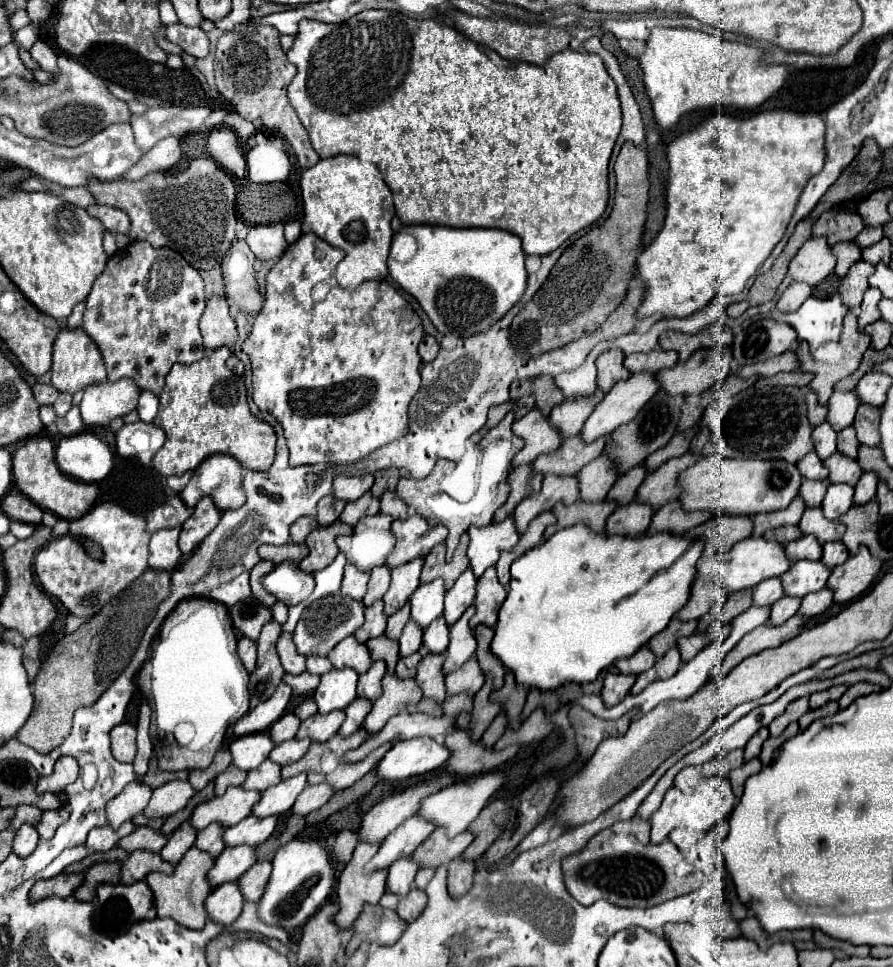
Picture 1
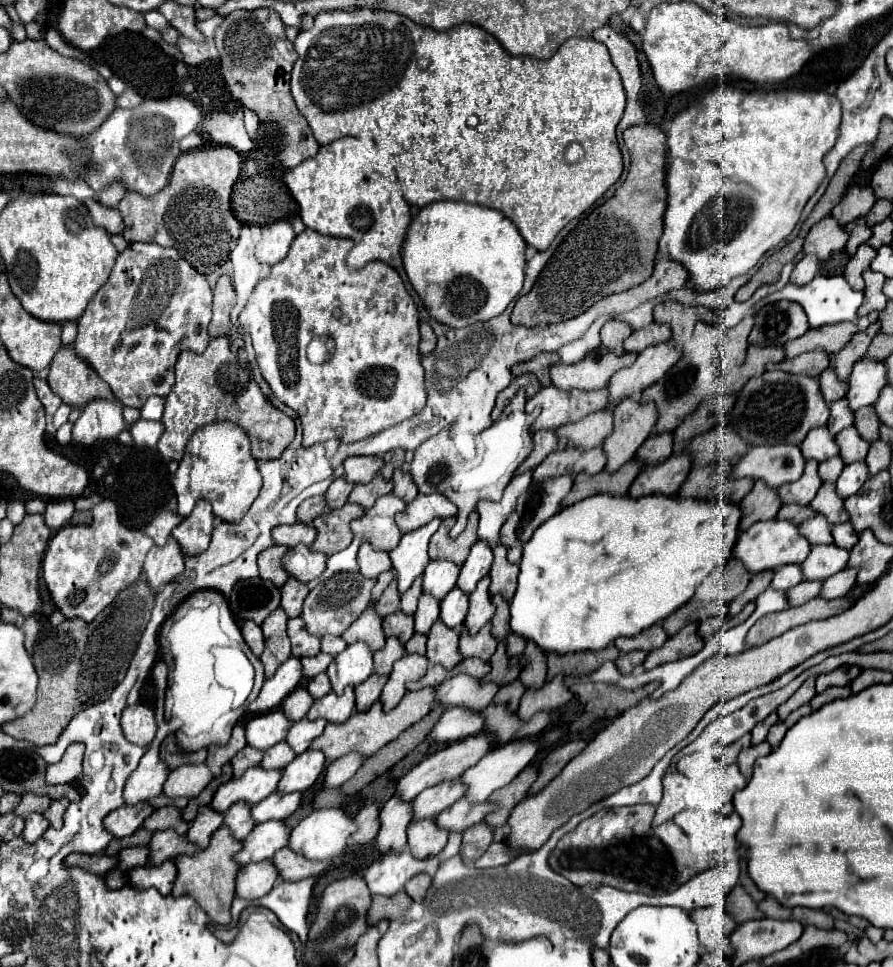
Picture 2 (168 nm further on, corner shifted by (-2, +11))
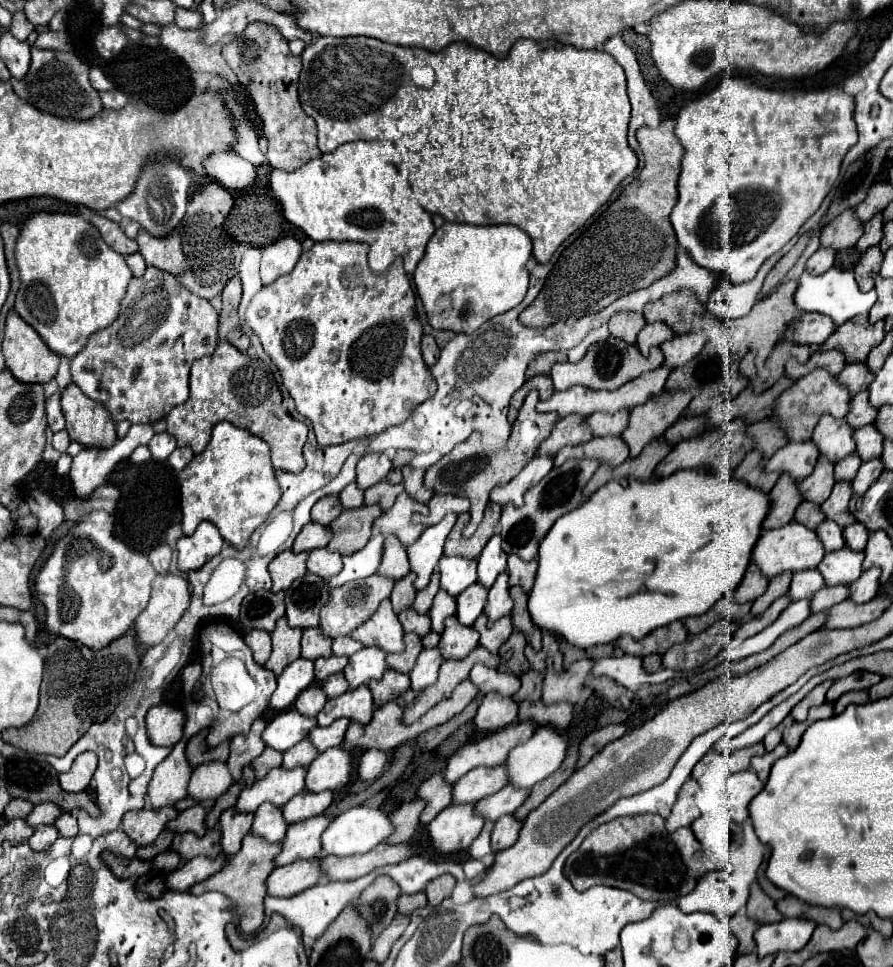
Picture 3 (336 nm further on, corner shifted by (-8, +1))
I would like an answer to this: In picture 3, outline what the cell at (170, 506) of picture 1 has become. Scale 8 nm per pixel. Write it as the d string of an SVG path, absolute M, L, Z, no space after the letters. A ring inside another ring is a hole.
M163 543L163 545L155 547L155 549L149 553L149 561L153 563L153 567L155 567L155 571L157 571L157 573L165 575L165 573L169 571L171 553L173 553L173 551L171 551L171 547L169 547L167 543Z

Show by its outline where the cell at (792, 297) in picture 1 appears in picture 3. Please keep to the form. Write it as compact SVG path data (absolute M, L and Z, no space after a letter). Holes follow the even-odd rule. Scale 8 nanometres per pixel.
M819 247L817 253L813 253L813 257L807 261L807 271L811 275L823 275L835 261L835 251L827 249L827 247Z

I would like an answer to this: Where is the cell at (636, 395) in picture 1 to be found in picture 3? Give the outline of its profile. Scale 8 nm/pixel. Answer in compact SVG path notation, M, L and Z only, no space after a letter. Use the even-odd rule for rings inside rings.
M691 331L691 333L685 333L685 335L675 335L671 341L663 343L661 345L663 365L673 371L673 369L679 369L685 363L689 363L693 357L699 355L701 339L703 339L703 345L705 345L703 331Z

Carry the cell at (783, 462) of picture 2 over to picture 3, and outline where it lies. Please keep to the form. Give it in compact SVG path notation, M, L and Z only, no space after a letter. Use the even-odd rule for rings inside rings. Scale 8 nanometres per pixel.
M807 441L807 443L789 443L781 447L765 465L765 473L789 473L793 481L803 481L807 475L811 475L815 463L819 459L817 447Z

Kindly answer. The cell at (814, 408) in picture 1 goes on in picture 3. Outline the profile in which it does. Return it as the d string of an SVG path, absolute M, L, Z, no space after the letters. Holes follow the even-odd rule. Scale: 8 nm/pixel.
M865 363L845 365L845 369L837 375L839 383L843 383L843 387L847 387L847 391L851 391L851 397L857 395L859 391L869 389L873 377L875 377L875 375L865 367Z

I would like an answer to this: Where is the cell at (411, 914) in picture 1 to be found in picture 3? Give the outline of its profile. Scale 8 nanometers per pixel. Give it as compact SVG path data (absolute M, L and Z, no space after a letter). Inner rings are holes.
M443 875L443 877L429 881L425 887L425 895L427 895L429 905L437 907L445 897L451 897L453 887L455 887L455 879L451 875Z

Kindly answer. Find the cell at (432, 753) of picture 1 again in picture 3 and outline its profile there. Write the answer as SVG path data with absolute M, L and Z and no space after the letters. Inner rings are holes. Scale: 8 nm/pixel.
M489 693L479 705L477 715L473 717L473 725L477 731L499 731L511 725L515 719L517 719L517 703L509 697Z

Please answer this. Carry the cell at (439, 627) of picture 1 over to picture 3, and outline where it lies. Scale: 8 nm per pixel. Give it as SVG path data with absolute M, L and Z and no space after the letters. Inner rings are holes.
M473 583L471 587L467 587L457 597L455 617L459 619L459 623L463 623L463 627L471 627L475 623L475 619L483 613L485 601L487 601L487 589L485 587L481 587L479 583Z

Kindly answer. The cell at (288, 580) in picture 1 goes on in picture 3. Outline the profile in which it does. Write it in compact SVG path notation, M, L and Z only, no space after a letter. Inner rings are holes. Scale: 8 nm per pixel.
M327 549L309 551L309 559L307 559L309 573L319 575L321 579L331 579L333 575L337 575L341 571L341 567L343 567L343 563L341 563L339 553L331 553Z

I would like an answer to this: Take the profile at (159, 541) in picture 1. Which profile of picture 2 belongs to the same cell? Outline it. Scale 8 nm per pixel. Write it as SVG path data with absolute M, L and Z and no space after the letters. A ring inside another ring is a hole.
M169 537L165 547L153 547L145 559L145 579L153 593L161 593L167 583L173 583L183 573L183 555L179 545Z

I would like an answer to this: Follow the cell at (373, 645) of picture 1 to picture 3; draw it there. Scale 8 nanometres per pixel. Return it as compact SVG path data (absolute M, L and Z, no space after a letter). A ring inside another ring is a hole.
M413 609L401 611L399 613L399 621L401 621L405 633L417 633L419 637L425 637L431 631L431 619L429 619L429 615L419 615Z

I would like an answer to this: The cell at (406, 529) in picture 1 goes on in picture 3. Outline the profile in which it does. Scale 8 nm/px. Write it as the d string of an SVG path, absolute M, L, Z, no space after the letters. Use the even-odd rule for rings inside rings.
M433 495L427 507L429 513L423 515L423 519L419 519L419 523L423 523L425 527L439 523L447 513L455 515L465 513L469 509L469 501L465 497L455 497L455 495Z

